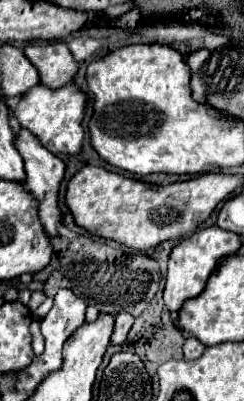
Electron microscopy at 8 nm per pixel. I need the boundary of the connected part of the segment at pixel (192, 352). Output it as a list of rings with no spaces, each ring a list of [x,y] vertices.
[[[189,337],[189,339],[185,341],[185,345],[183,345],[185,359],[199,359],[199,357],[203,355],[203,349],[205,349],[205,345],[203,345],[199,339]]]

